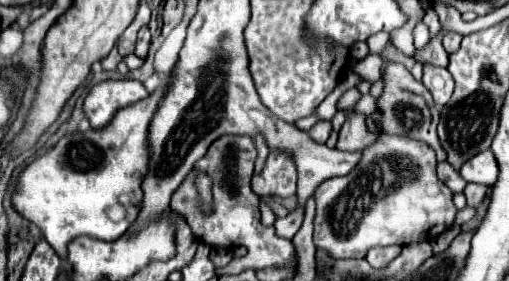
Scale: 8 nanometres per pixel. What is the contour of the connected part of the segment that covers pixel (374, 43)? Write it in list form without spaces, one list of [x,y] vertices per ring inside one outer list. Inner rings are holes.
[[[386,32],[374,34],[374,36],[370,36],[370,38],[366,40],[366,44],[368,44],[368,50],[370,50],[370,52],[382,52],[382,50],[386,48],[386,44],[388,44],[388,34],[386,34]]]

